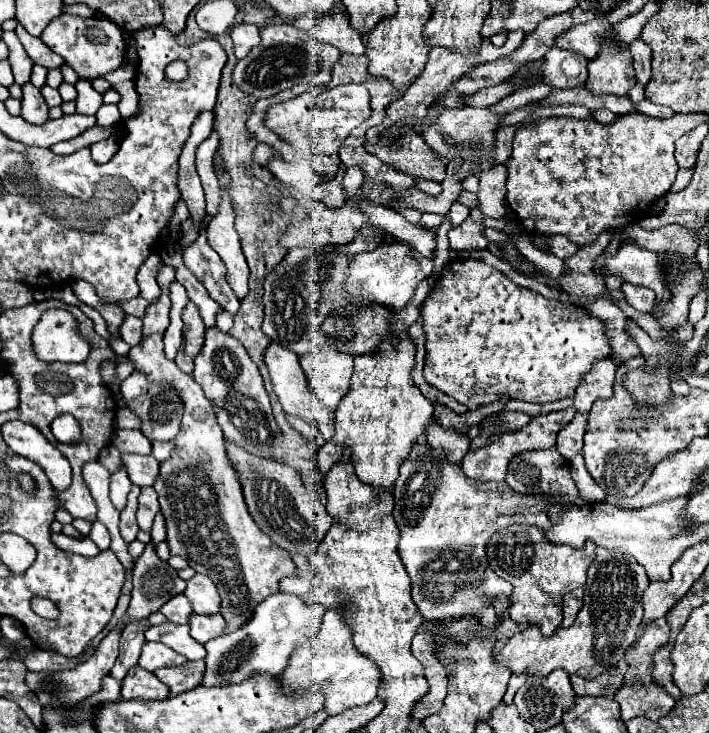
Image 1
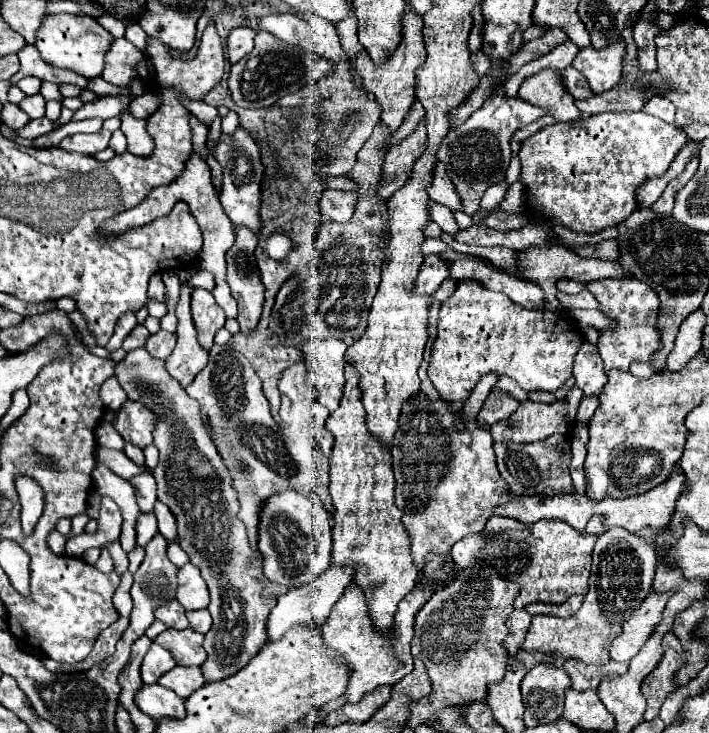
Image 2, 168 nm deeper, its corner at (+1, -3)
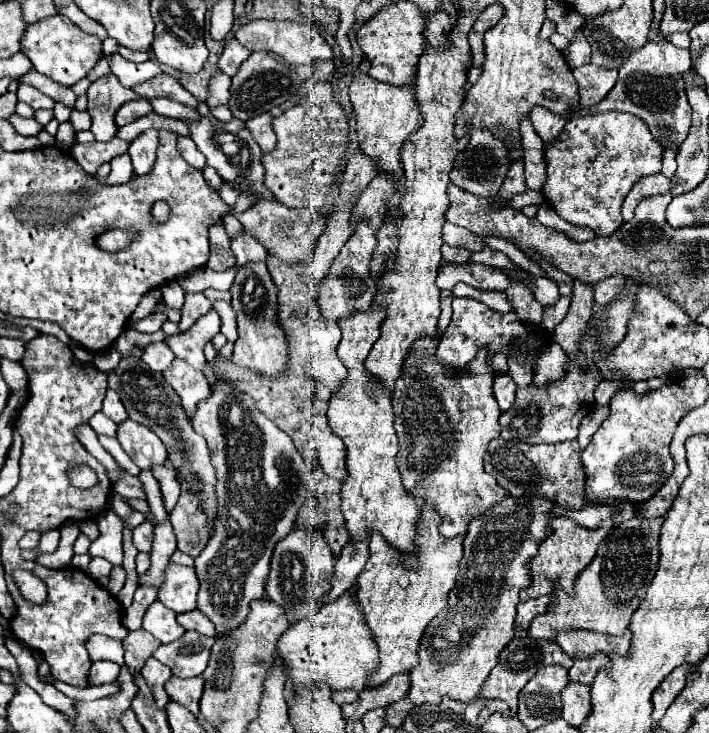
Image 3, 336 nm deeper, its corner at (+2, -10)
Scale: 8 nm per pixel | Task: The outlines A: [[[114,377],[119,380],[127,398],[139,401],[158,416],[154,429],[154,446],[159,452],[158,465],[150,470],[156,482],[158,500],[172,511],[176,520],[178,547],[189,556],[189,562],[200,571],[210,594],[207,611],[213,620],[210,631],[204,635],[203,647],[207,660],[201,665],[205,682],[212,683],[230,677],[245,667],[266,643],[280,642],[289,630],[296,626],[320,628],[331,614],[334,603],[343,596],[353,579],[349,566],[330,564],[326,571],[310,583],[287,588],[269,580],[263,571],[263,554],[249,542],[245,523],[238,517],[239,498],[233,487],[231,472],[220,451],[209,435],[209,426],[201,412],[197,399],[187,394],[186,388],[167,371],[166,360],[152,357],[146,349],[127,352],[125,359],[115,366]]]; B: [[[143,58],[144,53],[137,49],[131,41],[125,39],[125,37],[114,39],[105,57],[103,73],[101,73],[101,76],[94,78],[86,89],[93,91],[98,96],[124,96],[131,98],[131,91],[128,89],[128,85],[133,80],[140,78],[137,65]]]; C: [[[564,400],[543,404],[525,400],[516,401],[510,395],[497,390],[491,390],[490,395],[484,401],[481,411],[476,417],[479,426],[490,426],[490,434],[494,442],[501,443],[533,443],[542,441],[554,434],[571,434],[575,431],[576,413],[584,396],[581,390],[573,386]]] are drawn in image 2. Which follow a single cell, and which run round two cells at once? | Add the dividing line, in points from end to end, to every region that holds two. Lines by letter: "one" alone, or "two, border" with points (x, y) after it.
A: two, border (288, 590), (276, 599), (275, 604), (268, 613), (265, 623), (267, 642)
B: two, border (100, 77), (113, 84), (127, 86)
C: two, border (520, 402), (509, 416), (489, 425)

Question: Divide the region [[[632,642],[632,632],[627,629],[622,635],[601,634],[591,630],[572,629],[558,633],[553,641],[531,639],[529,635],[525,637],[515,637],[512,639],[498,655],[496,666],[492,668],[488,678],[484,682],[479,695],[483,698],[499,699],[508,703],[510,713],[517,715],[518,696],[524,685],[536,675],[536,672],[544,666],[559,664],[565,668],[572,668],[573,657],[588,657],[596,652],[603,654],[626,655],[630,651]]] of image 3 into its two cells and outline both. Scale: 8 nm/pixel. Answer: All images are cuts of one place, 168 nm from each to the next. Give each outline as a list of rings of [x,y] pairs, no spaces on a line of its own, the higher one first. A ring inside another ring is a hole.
[[[572,629],[558,633],[553,642],[571,657],[588,657],[596,652],[626,655],[630,651],[632,632],[622,635],[601,634],[591,630]]]
[[[529,635],[525,637],[515,637],[512,639],[498,655],[496,666],[492,668],[488,678],[484,682],[479,695],[483,698],[499,699],[508,703],[510,713],[517,715],[518,696],[524,685],[536,675],[536,672],[544,666],[559,664],[565,668],[572,668],[574,659],[553,641],[531,639]]]

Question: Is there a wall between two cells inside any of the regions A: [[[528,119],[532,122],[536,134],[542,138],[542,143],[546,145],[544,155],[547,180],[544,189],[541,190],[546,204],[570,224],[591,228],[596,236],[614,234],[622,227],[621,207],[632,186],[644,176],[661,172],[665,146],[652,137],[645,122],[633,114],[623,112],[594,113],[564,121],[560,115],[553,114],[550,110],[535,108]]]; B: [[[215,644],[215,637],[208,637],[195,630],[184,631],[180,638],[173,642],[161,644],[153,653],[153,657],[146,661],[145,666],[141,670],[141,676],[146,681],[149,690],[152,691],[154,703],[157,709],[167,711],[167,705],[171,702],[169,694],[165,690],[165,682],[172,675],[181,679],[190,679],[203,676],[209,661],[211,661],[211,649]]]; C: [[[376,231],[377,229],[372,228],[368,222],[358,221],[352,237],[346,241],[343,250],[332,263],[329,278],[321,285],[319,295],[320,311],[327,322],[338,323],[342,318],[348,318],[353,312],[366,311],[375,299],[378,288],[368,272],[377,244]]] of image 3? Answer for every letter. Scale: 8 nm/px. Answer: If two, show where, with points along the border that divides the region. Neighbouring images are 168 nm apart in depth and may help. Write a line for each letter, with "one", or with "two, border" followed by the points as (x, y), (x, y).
A: two, border (566, 121), (557, 139), (546, 147)
B: two, border (153, 657), (167, 665), (173, 674)
C: one

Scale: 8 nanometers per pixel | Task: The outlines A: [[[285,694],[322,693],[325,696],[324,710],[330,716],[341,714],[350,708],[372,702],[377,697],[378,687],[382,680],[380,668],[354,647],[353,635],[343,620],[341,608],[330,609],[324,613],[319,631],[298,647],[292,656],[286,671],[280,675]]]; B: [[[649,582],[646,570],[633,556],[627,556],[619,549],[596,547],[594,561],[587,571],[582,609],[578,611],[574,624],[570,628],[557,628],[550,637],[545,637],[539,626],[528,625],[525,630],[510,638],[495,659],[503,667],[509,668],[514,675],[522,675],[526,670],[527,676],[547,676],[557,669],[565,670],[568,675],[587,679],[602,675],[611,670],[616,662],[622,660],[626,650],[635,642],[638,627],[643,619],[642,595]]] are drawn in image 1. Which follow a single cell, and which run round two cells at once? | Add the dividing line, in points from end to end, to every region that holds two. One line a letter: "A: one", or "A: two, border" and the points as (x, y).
A: one
B: one

